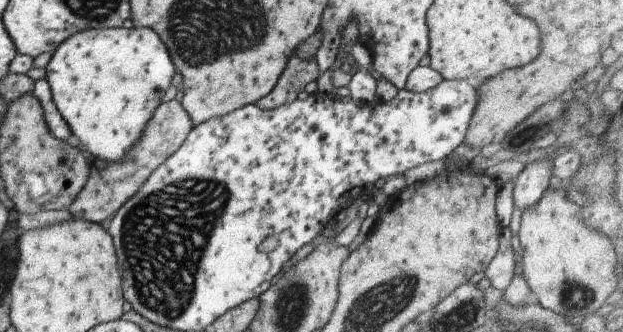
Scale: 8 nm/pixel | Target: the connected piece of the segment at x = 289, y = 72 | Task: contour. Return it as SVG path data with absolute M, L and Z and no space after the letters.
M292 56L284 66L280 77L276 80L274 87L255 104L263 110L278 107L296 99L296 95L303 91L304 85L316 80L321 66L312 56L301 58Z

